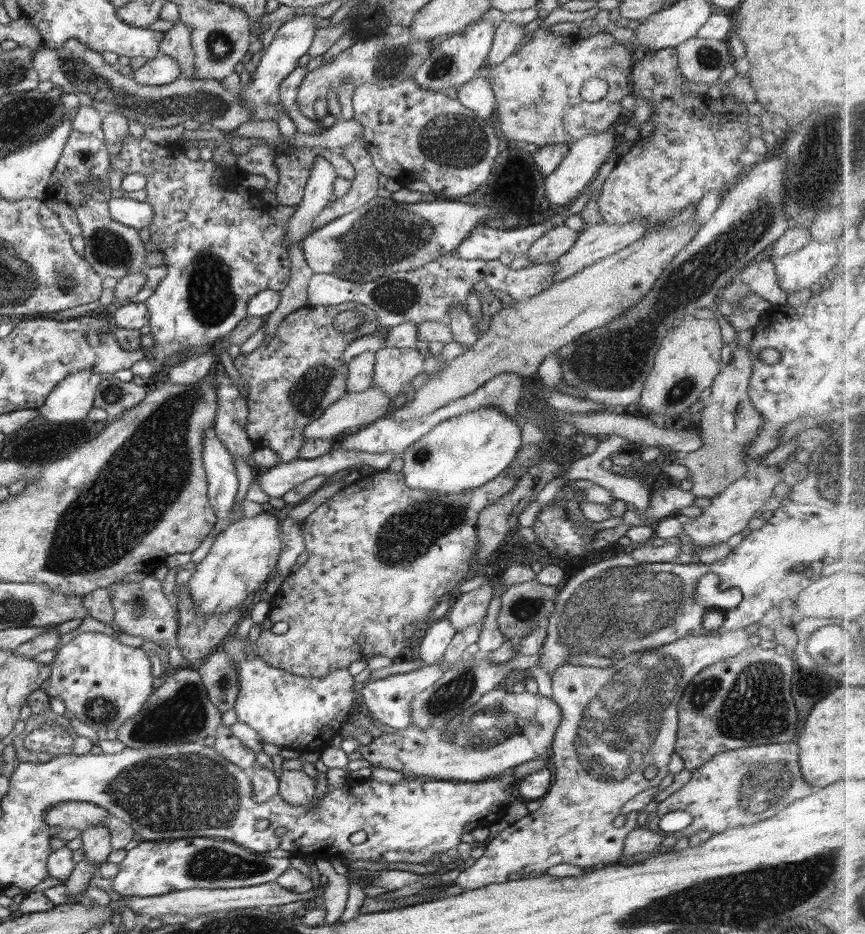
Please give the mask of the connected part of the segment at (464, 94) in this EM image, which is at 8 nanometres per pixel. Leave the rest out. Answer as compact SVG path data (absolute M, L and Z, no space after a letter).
M476 76L472 81L458 87L453 92L453 97L472 109L480 120L486 120L489 124L493 123L496 99L488 79Z

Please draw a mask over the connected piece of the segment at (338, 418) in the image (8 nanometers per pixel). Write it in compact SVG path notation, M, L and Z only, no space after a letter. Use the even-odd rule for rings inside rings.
M379 386L358 394L346 394L331 404L315 421L304 427L305 440L328 440L348 428L361 428L375 423L391 411L392 398Z

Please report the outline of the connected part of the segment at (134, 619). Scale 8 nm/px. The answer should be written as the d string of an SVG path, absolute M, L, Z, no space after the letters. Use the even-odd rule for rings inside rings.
M148 572L143 580L111 584L112 606L115 610L114 622L118 624L122 633L130 635L136 640L154 642L156 645L170 644L176 646L178 618L176 602L164 595L162 580L157 580Z

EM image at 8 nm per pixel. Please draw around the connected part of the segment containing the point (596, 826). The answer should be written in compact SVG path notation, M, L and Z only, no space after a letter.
M744 629L724 634L712 632L700 636L692 635L684 639L676 640L674 643L650 650L642 650L628 654L615 652L608 657L614 661L614 665L610 665L610 667L575 666L570 663L559 666L553 672L553 676L550 676L552 679L553 701L560 707L562 715L551 744L549 755L549 762L553 770L553 783L550 785L544 798L542 797L541 806L536 811L529 812L523 819L516 821L514 824L510 824L503 832L501 831L498 835L491 837L486 842L486 851L484 851L484 854L475 860L474 865L460 872L455 884L458 884L464 890L476 890L489 884L502 884L511 880L513 877L542 876L547 874L546 871L548 868L552 868L556 864L574 864L574 866L579 866L583 870L598 870L598 868L604 868L604 866L616 862L623 854L624 841L628 832L626 830L618 830L616 826L612 825L612 821L620 814L622 807L633 796L640 794L640 792L648 788L659 787L665 776L669 774L668 762L670 762L670 755L674 752L677 741L677 704L681 699L683 690L703 668L716 664L722 659L736 656L744 649L750 648L752 646L750 637Z

